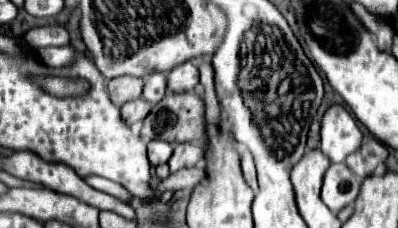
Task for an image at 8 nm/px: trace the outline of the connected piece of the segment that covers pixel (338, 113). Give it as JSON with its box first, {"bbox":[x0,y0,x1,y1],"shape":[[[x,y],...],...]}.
{"bbox":[319,105,363,163],"shape":[[[331,105],[321,119],[321,143],[319,149],[333,161],[341,163],[345,157],[361,145],[363,133],[357,127],[355,117],[343,105]]]}

